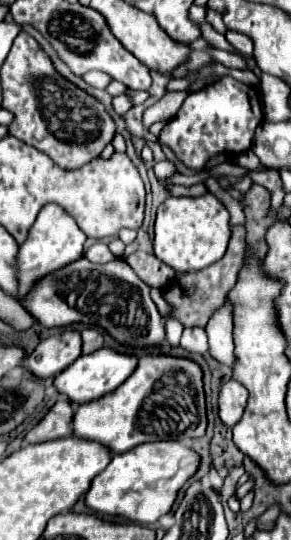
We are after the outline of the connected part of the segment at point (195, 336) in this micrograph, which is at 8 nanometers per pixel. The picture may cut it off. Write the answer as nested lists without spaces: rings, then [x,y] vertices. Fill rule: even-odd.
[[[196,326],[196,328],[184,328],[180,344],[190,350],[190,352],[200,352],[204,354],[208,350],[208,340],[206,340],[206,330]]]

